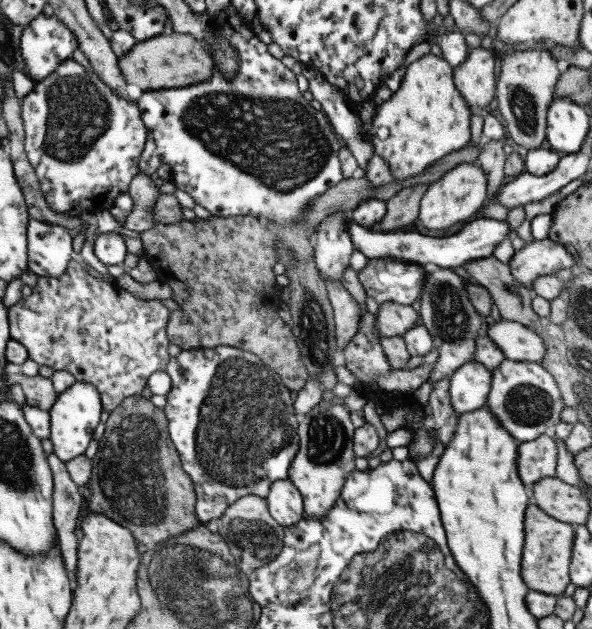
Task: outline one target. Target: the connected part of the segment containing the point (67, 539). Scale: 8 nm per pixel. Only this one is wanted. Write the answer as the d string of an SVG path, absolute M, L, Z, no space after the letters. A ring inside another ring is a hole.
M54 452L47 456L47 464L51 470L51 476L53 481L52 490L52 520L55 531L57 532L57 540L59 542L58 552L60 552L60 560L66 569L66 572L72 582L72 593L74 586L74 574L76 568L76 562L78 558L76 557L77 552L77 542L76 537L74 537L73 531L76 528L76 522L78 522L78 512L80 512L81 507L85 504L85 492L80 488L76 487L72 480L69 478L68 471L65 469L65 463L60 461Z

